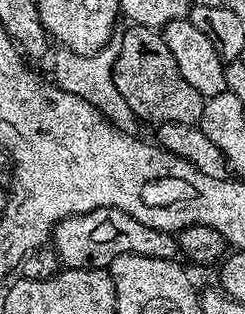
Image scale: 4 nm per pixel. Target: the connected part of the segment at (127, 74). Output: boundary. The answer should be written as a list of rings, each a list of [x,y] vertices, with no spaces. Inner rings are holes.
[[[128,27],[128,32],[119,40],[119,53],[113,66],[113,82],[117,86],[121,98],[129,102],[129,110],[138,116],[140,121],[152,120],[155,126],[160,124],[189,124],[198,125],[203,109],[204,97],[185,82],[181,70],[177,70],[177,62],[173,54],[169,54],[169,46],[165,46],[162,35],[154,28]]]

